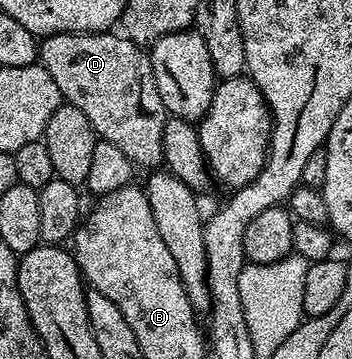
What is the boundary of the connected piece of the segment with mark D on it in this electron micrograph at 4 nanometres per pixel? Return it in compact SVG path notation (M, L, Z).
M110 31L96 34L54 33L39 42L38 61L52 75L63 100L87 115L101 140L115 144L139 168L154 169L163 162L163 131L168 114L156 87L150 54L143 46L125 35Z

